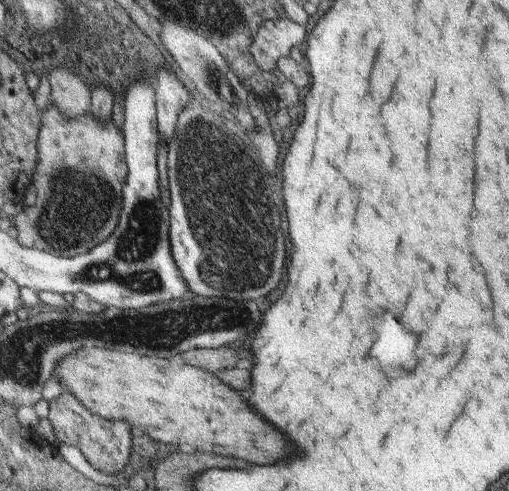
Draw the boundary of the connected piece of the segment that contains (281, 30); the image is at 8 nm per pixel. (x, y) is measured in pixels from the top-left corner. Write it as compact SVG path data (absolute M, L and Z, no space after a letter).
M289 16L267 20L253 40L254 60L261 65L264 73L279 76L279 63L283 58L291 58L295 46L307 41L307 29L292 21Z

